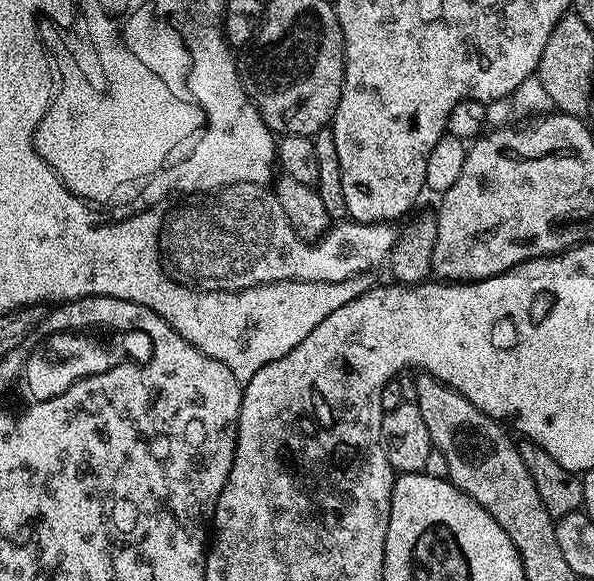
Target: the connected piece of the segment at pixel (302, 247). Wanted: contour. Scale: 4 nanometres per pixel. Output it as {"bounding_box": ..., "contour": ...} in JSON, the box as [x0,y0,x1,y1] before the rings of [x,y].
{"bounding_box":[158,187,400,291],"contour":[[[231,187],[219,195],[203,195],[191,207],[175,211],[167,219],[167,231],[158,241],[159,255],[167,255],[171,271],[179,279],[187,279],[184,286],[197,291],[245,291],[277,281],[341,282],[358,274],[374,272],[378,263],[386,264],[400,232],[391,223],[357,223],[339,221],[327,228],[324,235],[314,241],[303,239],[289,225],[281,201],[274,190],[259,191],[259,187]]]}

